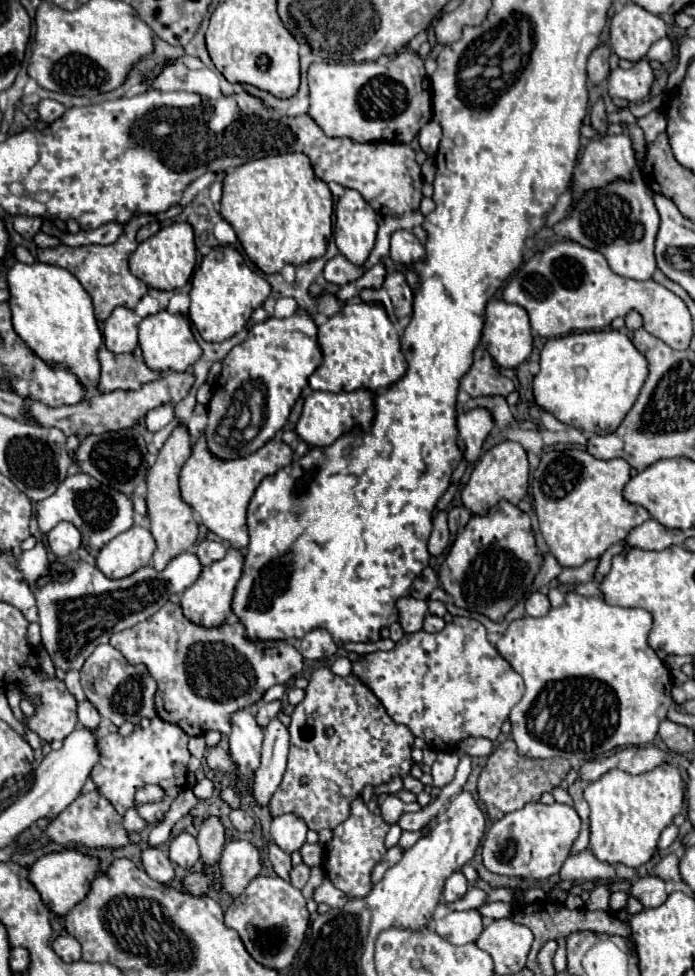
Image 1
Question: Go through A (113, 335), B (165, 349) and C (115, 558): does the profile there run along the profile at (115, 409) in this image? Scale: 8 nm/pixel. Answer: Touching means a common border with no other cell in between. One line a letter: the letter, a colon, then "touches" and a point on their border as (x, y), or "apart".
A: apart
B: touches (174, 370)
C: apart

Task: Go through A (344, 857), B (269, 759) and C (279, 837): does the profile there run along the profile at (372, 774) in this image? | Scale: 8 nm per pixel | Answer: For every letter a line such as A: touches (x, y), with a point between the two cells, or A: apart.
A: touches (349, 813)
B: touches (285, 768)
C: touches (296, 815)

